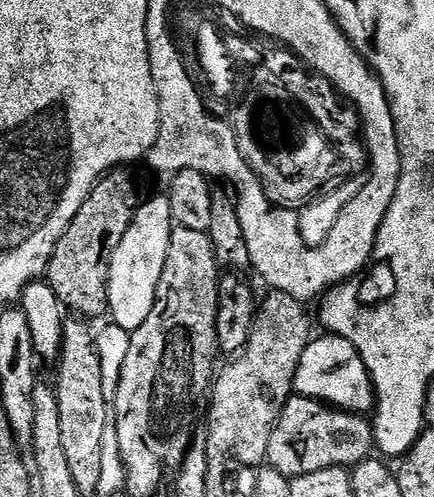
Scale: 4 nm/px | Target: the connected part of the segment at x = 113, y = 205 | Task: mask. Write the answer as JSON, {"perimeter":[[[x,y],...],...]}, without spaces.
{"perimeter":[[[127,170],[109,171],[104,178],[96,182],[90,197],[82,201],[82,209],[78,209],[74,221],[70,221],[66,233],[62,233],[46,272],[46,282],[52,287],[61,304],[68,311],[72,310],[69,312],[88,321],[93,321],[92,319],[99,315],[109,314],[110,261],[114,257],[114,249],[122,245],[122,237],[126,237],[126,229],[130,229],[136,216],[136,187],[124,171]]]}

